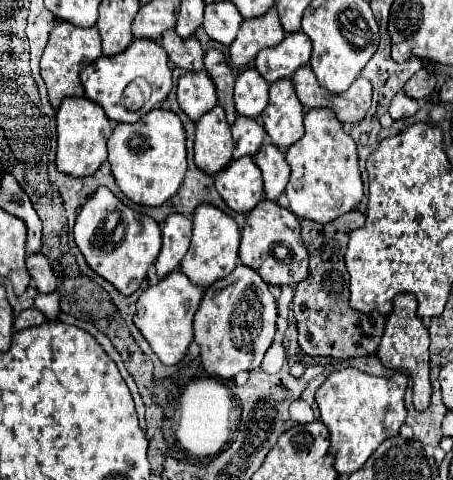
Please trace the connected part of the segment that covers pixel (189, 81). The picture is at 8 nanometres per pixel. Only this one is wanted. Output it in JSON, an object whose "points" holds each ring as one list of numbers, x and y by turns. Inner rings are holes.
{"points":[[204,69,188,71,178,79,178,103,192,121,198,121,218,103,214,81,210,79,210,75,206,75]]}

